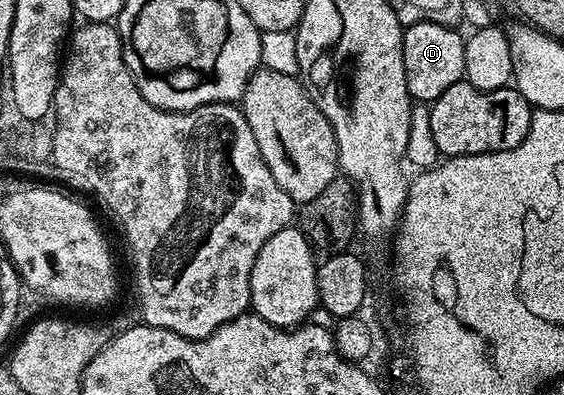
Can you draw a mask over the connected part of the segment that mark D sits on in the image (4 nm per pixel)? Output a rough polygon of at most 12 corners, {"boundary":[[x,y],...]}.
{"boundary":[[419,21],[402,39],[413,102],[464,77],[465,38]]}

